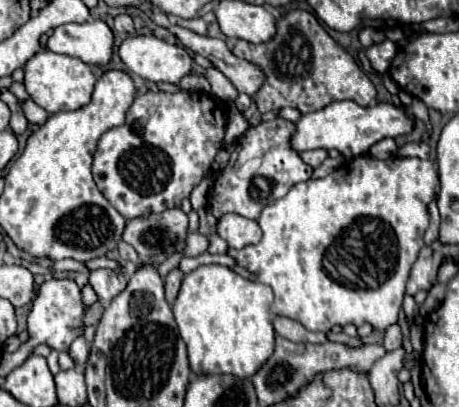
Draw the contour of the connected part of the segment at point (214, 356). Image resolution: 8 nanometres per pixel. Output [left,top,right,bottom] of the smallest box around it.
[172,265,274,379]

